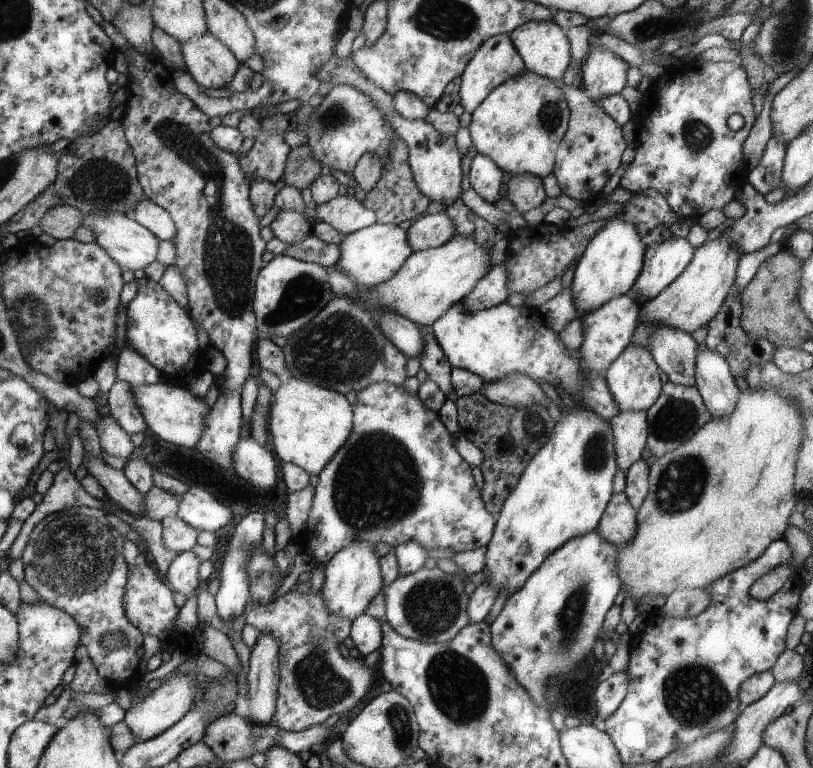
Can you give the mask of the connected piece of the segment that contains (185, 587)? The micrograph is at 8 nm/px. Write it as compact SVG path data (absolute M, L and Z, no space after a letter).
M192 550L182 551L172 561L167 571L167 579L170 581L170 588L174 592L180 592L187 597L191 597L196 592L200 578L198 567L200 558L195 556Z

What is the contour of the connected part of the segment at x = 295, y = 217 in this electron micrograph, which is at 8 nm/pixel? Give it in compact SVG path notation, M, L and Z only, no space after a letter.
M280 211L272 221L271 228L276 238L288 245L293 245L310 235L313 225L309 223L305 213Z

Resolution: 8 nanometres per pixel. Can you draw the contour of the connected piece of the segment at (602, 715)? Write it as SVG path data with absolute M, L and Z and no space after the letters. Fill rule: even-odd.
M629 670L613 672L606 680L598 684L596 688L596 704L598 704L598 712L596 725L602 724L616 709L622 704L624 698L629 693Z

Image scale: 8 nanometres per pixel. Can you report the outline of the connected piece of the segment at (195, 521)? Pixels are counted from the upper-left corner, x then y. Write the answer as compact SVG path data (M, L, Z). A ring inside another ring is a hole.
M202 487L189 488L174 515L199 531L216 532L232 520L230 508Z

